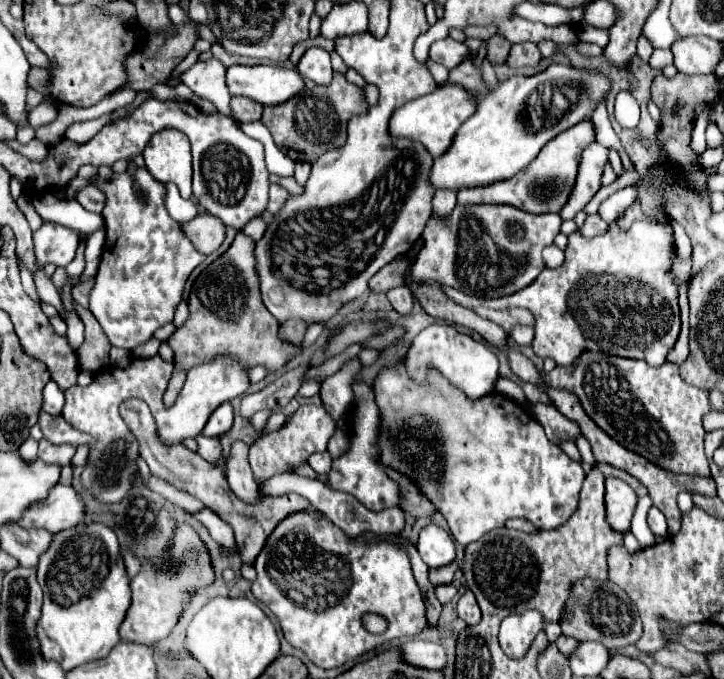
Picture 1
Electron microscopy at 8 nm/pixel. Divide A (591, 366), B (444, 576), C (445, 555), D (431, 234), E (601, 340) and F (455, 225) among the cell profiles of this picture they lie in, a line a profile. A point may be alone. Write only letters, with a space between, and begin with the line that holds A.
A
B
C
D F
E

